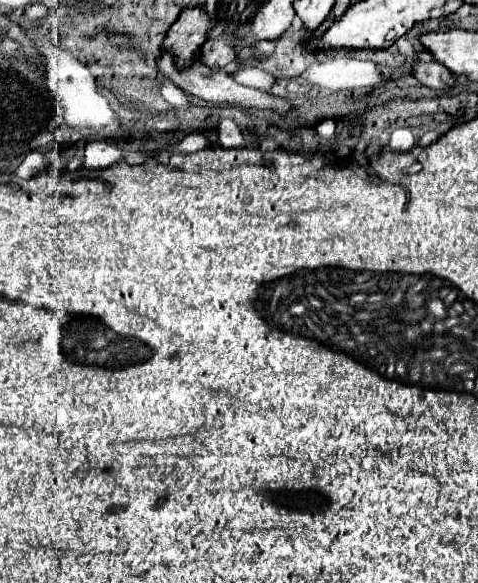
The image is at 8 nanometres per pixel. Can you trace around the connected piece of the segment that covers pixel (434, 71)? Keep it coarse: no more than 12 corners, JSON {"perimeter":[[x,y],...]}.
{"perimeter":[[415,62],[413,76],[435,90],[453,84],[439,62]]}

